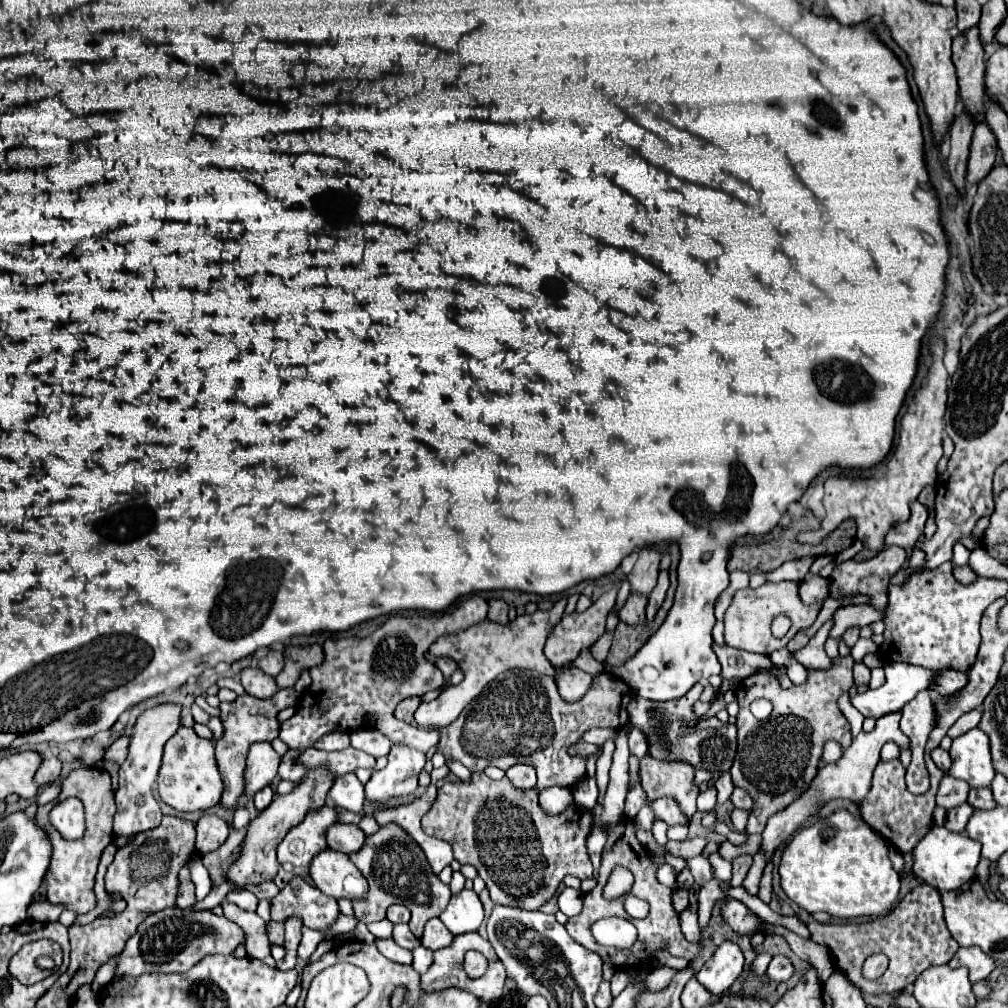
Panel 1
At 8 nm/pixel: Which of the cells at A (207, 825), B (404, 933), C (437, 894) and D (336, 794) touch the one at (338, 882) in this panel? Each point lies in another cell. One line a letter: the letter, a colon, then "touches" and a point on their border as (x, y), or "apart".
A: apart
B: apart
C: touches (361, 875)
D: apart

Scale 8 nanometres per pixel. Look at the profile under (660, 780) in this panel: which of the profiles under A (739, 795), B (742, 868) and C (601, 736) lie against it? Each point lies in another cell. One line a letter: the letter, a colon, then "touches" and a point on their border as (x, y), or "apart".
A: apart
B: apart
C: apart

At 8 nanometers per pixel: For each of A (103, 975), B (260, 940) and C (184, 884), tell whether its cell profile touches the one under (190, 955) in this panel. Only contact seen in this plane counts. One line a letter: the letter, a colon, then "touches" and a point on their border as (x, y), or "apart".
A: touches (115, 966)
B: touches (237, 925)
C: touches (182, 907)

